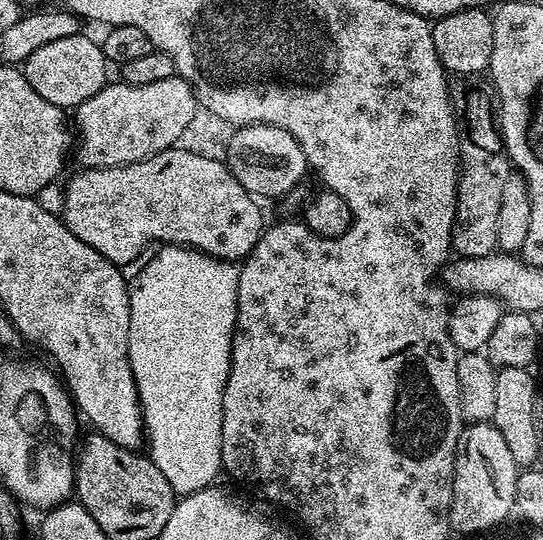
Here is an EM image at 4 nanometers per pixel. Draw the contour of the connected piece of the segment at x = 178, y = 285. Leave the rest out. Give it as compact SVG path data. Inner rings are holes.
M163 245L147 260L138 274L138 279L132 282L130 291L130 327L128 328L128 356L134 383L138 389L138 402L142 406L142 428L144 442L148 449L148 457L164 472L164 480L172 484L175 495L185 496L213 487L217 474L223 473L222 468L222 401L224 400L224 388L230 375L230 344L234 334L234 320L236 312L236 288L238 287L239 267L233 262L224 262L221 258L213 258L210 254L204 254L200 250L192 250L189 246Z

